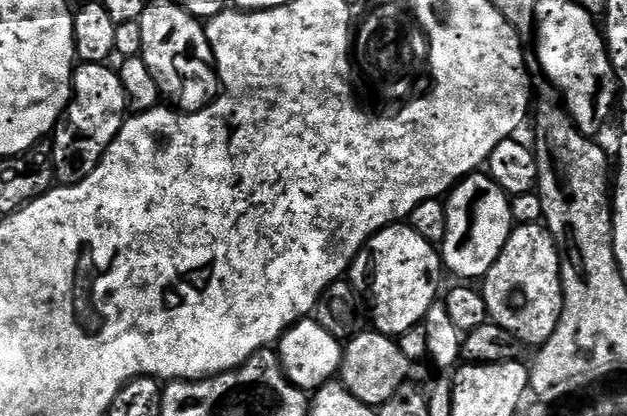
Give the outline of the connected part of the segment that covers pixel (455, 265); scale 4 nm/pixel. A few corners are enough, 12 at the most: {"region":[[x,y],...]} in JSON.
{"region":[[485,172],[445,198],[442,263],[481,279],[514,230],[510,197]]}

